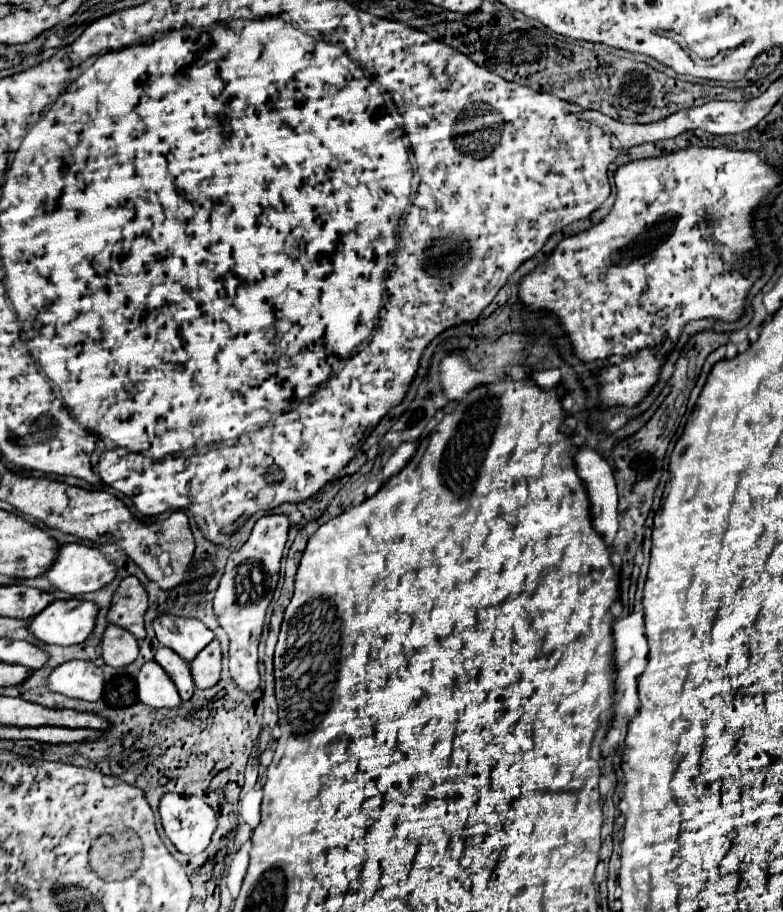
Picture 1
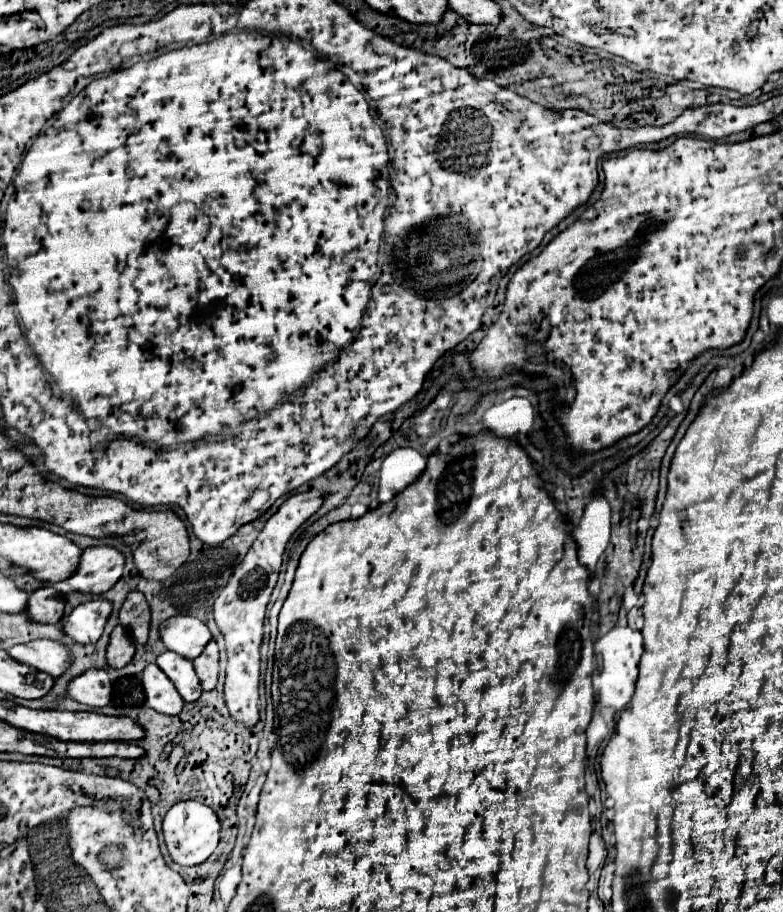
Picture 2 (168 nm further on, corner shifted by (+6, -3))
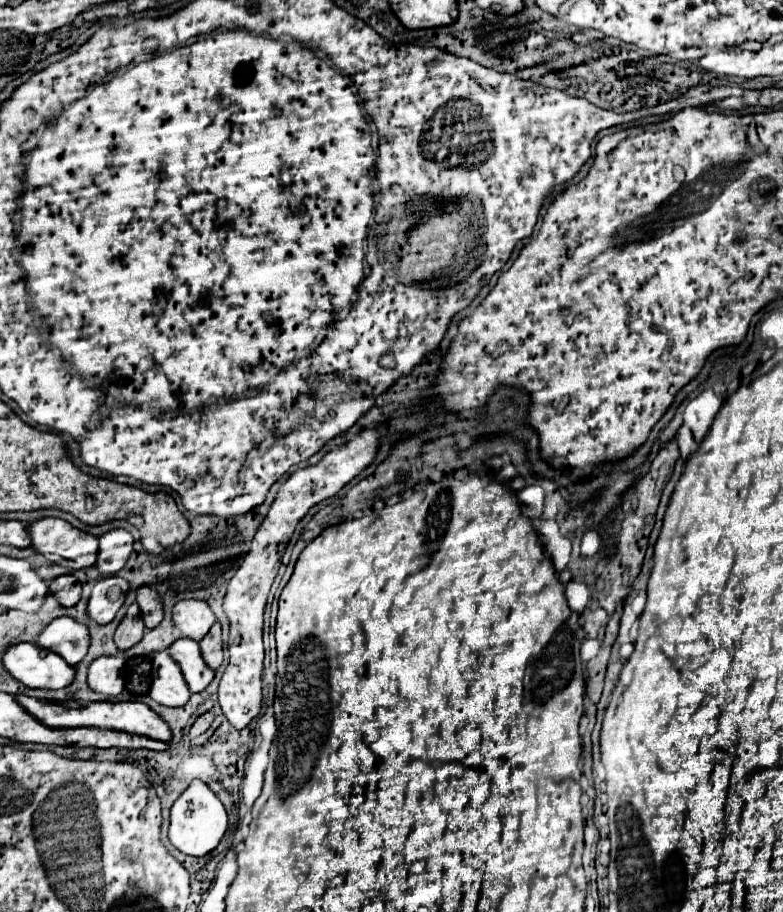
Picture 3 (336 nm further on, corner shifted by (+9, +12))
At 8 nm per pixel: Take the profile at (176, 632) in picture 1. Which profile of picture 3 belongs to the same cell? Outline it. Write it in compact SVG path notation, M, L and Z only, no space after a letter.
M178 601L174 605L174 625L178 625L182 637L202 641L210 627L214 625L216 617L206 601Z

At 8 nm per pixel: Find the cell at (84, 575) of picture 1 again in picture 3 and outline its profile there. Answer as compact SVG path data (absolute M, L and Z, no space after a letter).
M114 529L98 537L98 541L100 541L100 551L98 551L96 569L106 575L118 573L132 555L134 537L126 529Z

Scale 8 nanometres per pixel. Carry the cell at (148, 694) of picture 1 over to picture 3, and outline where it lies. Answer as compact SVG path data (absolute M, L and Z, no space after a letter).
M168 651L154 655L154 673L150 673L148 695L166 707L182 707L192 695L178 663Z

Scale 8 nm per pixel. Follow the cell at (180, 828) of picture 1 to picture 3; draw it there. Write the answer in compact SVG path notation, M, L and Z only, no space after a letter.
M200 779L192 781L190 787L172 805L172 811L170 811L170 833L168 835L170 835L172 845L178 851L186 853L186 855L194 855L194 857L208 855L210 851L214 851L218 847L218 843L222 841L226 829L228 829L228 815L226 815L226 809L222 805L222 801Z

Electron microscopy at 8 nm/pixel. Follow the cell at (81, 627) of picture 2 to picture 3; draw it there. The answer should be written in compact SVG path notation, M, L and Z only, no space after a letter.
M106 577L94 585L94 595L88 601L88 615L98 623L110 623L122 607L130 583L122 577Z

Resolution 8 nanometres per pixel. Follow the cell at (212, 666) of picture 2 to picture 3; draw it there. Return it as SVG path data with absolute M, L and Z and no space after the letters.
M218 621L212 625L210 633L202 639L200 647L202 647L202 657L208 663L208 667L218 669L224 659L224 655L222 655L222 629L220 629Z

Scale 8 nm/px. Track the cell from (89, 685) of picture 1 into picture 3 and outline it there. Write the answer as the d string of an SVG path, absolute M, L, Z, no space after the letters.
M120 655L116 657L98 657L90 665L88 673L88 685L96 693L104 695L118 695L124 691L124 679L122 679L122 661Z

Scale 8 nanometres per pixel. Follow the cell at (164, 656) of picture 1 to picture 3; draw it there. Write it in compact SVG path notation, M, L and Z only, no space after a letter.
M178 639L174 641L174 645L170 645L170 655L176 659L176 663L180 665L188 687L192 693L204 691L210 681L214 679L214 671L204 663L202 653L200 653L200 645L192 639Z

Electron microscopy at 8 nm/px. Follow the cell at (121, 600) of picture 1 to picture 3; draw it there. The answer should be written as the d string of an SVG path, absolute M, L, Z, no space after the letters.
M140 587L136 595L136 603L142 609L142 619L148 629L154 629L164 619L164 605L160 595L152 587Z

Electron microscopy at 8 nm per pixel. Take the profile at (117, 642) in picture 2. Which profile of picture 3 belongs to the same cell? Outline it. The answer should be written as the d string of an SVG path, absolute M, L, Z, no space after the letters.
M126 615L116 629L116 635L114 635L114 641L116 641L118 649L126 651L126 649L134 647L136 643L140 643L142 637L144 637L144 629L146 627L144 627L144 621L142 621L140 615L138 617Z

